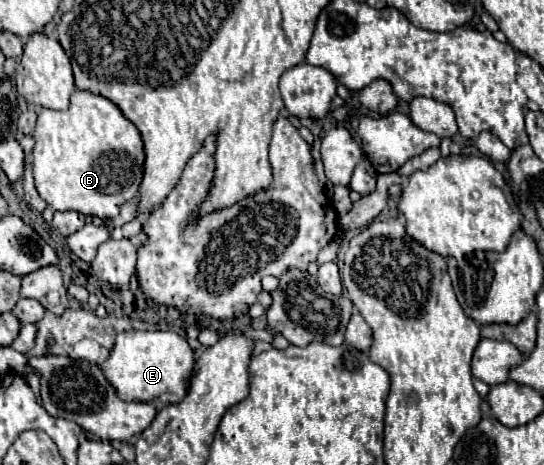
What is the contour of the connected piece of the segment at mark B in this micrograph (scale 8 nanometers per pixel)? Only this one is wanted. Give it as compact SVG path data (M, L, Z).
M76 89L70 99L70 109L54 111L54 109L38 109L38 123L34 131L36 145L32 149L32 167L36 189L40 197L52 205L56 211L78 211L90 217L112 219L120 213L120 207L128 201L138 197L138 189L142 183L142 165L144 165L144 149L142 149L142 135L138 133L136 125L126 119L126 115L114 105L110 99Z

